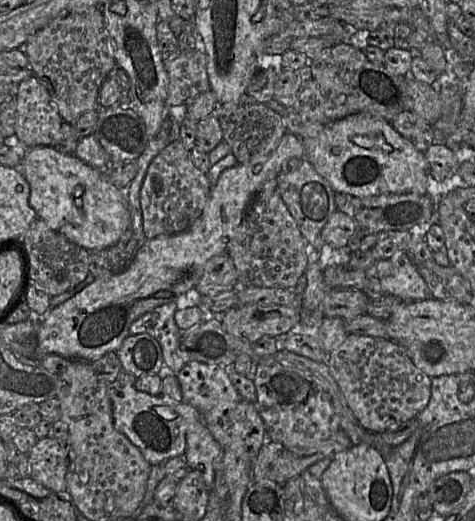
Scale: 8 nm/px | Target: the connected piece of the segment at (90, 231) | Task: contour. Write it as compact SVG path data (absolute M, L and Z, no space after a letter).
M52 146L30 147L24 153L20 170L29 184L29 204L37 218L76 245L89 251L104 249L116 244L130 227L131 215L125 189L113 185L99 169L86 164L74 154L63 153Z

